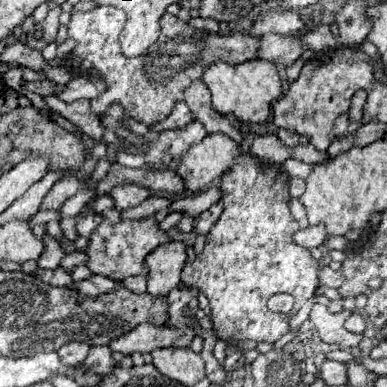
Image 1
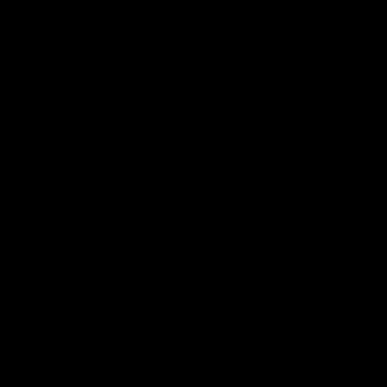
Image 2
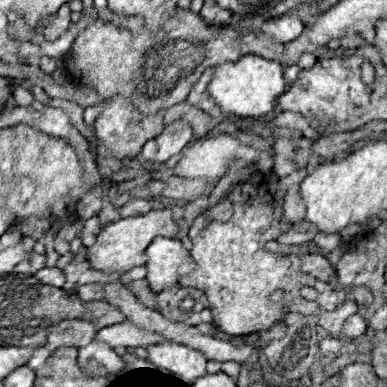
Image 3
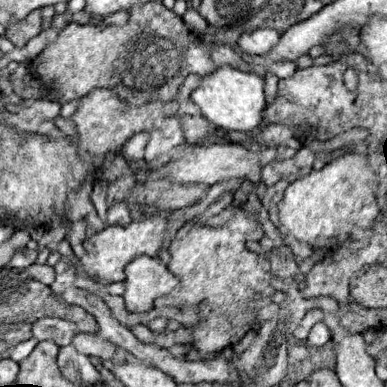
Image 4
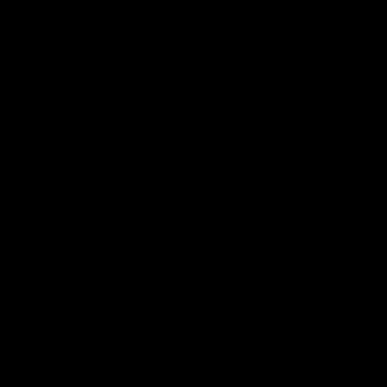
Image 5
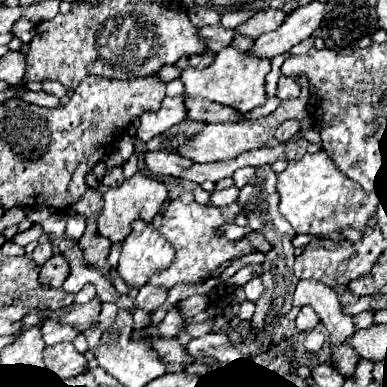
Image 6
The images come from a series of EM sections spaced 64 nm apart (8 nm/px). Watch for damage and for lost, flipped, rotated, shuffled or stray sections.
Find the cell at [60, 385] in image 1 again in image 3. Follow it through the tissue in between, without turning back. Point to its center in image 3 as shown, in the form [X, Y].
[39, 359]

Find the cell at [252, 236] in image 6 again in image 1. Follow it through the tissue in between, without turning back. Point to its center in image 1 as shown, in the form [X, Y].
[332, 279]

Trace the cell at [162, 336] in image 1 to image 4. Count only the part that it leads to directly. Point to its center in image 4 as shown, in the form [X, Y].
[89, 344]

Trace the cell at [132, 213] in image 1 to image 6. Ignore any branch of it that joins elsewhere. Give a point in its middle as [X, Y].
[114, 177]

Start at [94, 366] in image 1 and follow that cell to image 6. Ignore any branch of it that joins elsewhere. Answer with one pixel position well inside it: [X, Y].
[63, 361]

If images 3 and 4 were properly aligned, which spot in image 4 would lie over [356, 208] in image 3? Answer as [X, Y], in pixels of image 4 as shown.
[326, 221]

